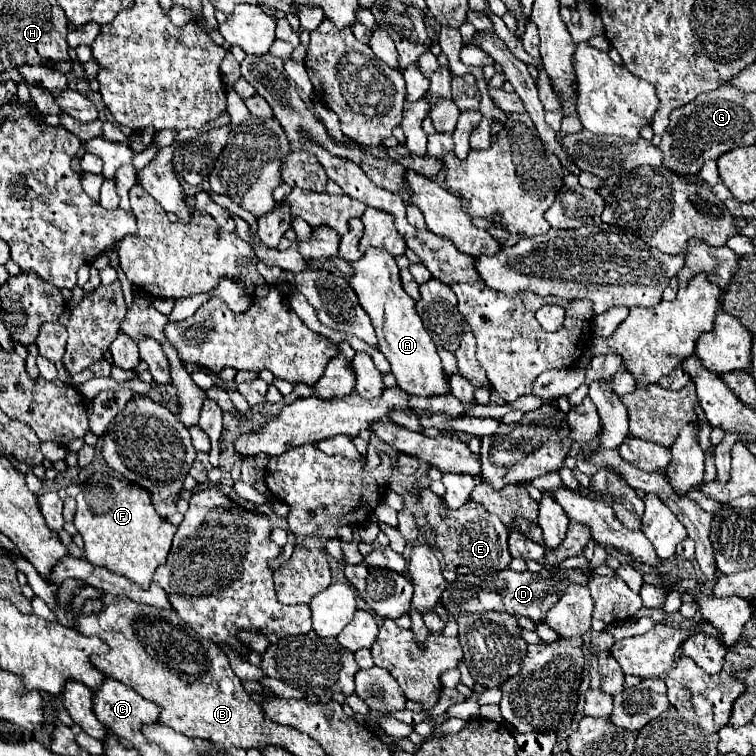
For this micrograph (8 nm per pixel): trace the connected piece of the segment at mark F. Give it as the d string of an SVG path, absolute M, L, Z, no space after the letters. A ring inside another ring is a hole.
M98 471L82 483L76 503L74 525L84 539L86 559L148 589L156 567L166 561L176 533L172 523L156 515L150 495L126 479Z

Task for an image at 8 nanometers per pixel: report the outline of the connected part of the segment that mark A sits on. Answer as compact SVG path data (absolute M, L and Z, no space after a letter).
M368 249L362 259L352 263L352 267L356 269L356 273L354 277L350 277L350 285L356 291L360 305L372 319L372 325L378 335L378 349L390 361L392 375L396 377L398 387L410 395L420 397L448 395L450 385L440 355L428 331L424 329L420 315L414 309L412 297L408 297L408 293L402 289L394 257L380 249Z

